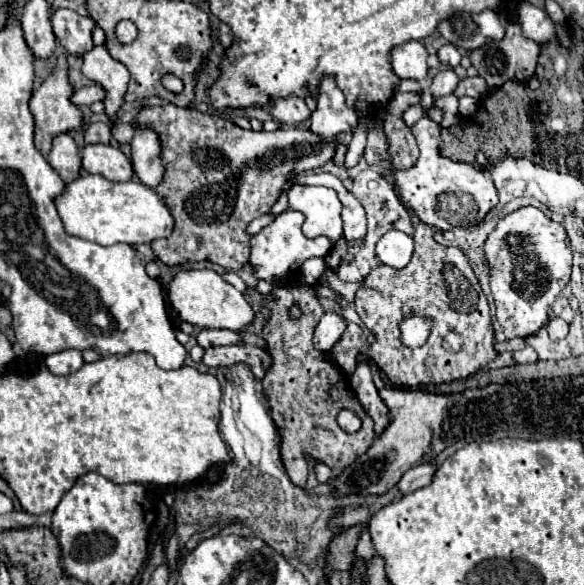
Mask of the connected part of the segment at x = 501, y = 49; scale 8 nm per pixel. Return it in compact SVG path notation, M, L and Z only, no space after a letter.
M506 23L504 37L500 41L488 41L480 49L470 51L470 61L474 69L480 73L480 77L488 83L490 91L496 91L506 81L522 81L532 77L538 55L540 55L540 45L534 43L532 39L526 39L518 23Z

